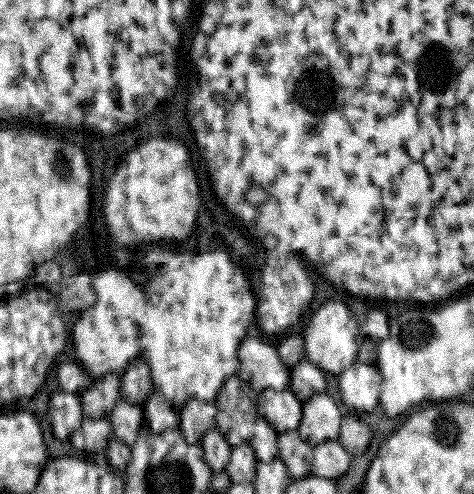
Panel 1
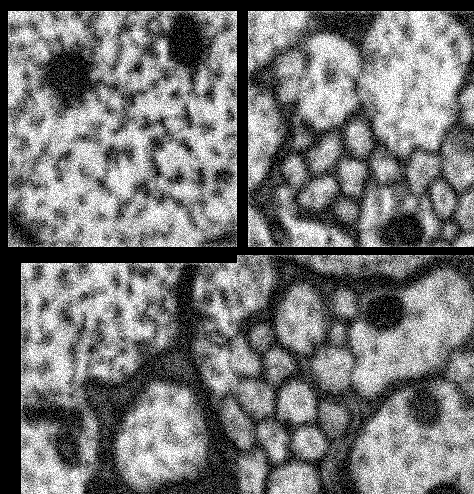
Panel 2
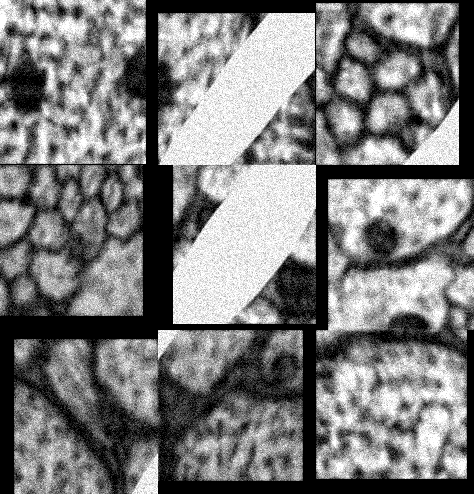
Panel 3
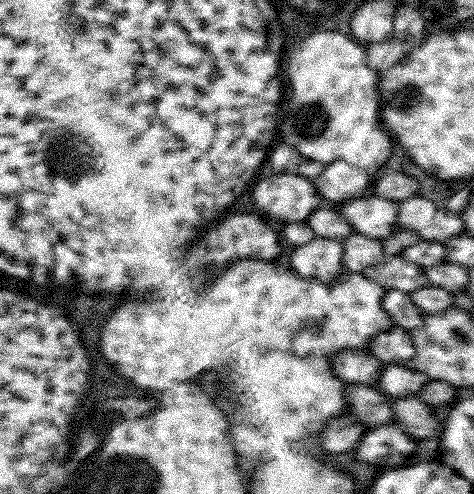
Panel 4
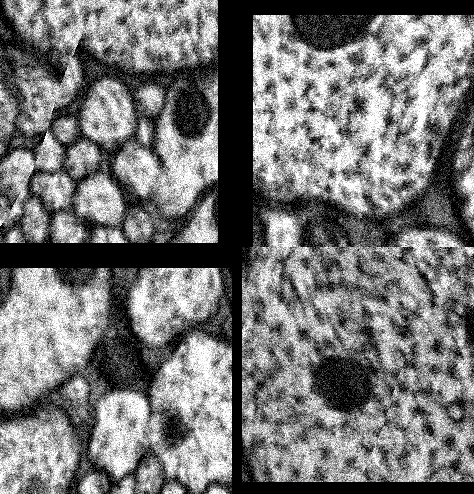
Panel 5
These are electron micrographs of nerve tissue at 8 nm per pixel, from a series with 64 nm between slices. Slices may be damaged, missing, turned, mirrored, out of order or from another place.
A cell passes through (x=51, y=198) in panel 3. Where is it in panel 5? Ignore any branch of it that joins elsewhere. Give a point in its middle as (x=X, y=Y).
(x=69, y=236)

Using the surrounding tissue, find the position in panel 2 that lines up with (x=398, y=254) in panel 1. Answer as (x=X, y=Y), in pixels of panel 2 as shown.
(x=134, y=238)

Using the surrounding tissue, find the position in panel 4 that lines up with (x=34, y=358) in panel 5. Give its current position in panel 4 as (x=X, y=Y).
(x=205, y=463)

